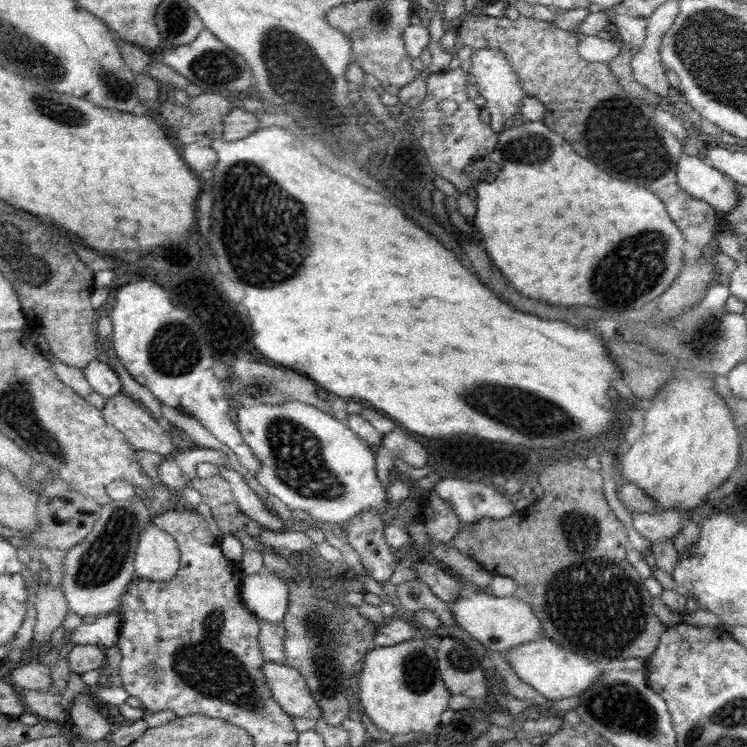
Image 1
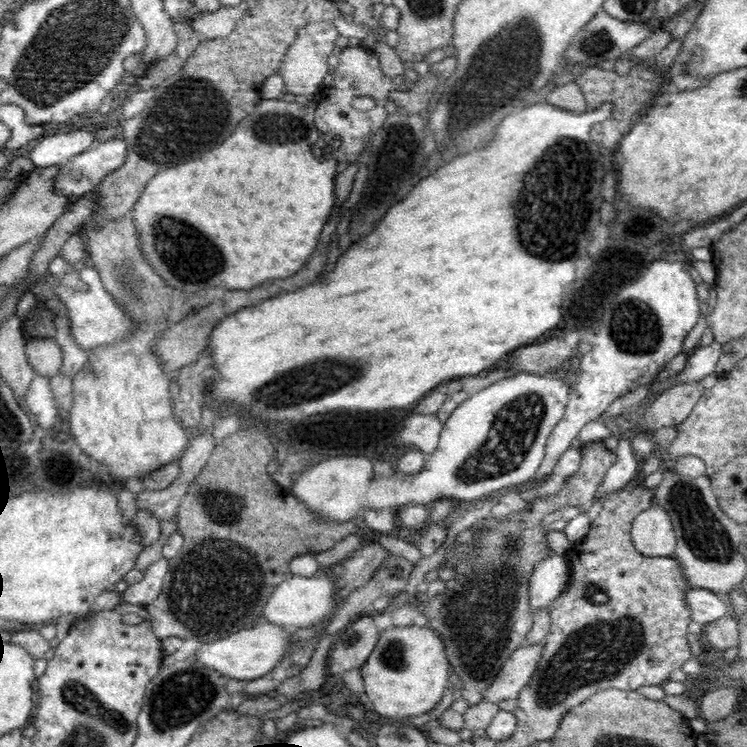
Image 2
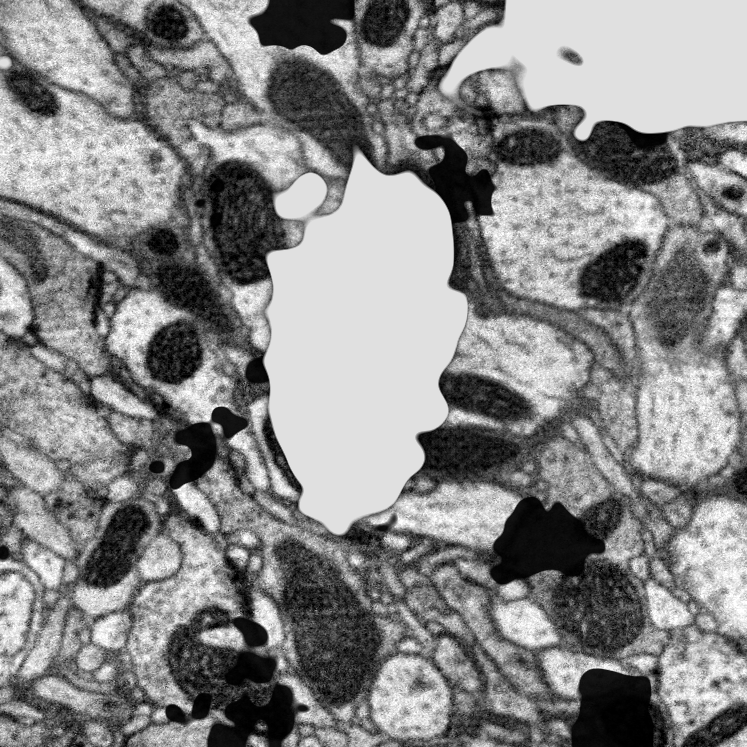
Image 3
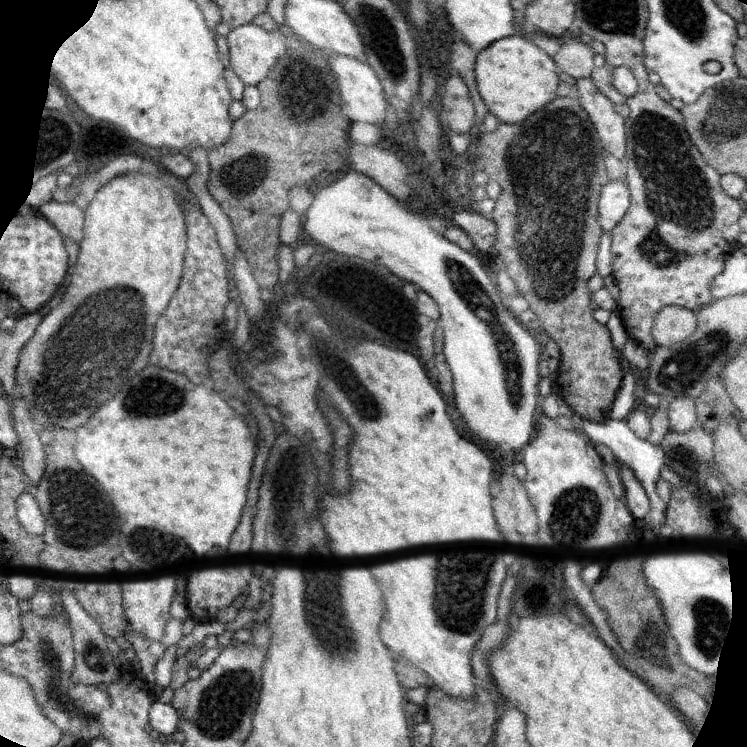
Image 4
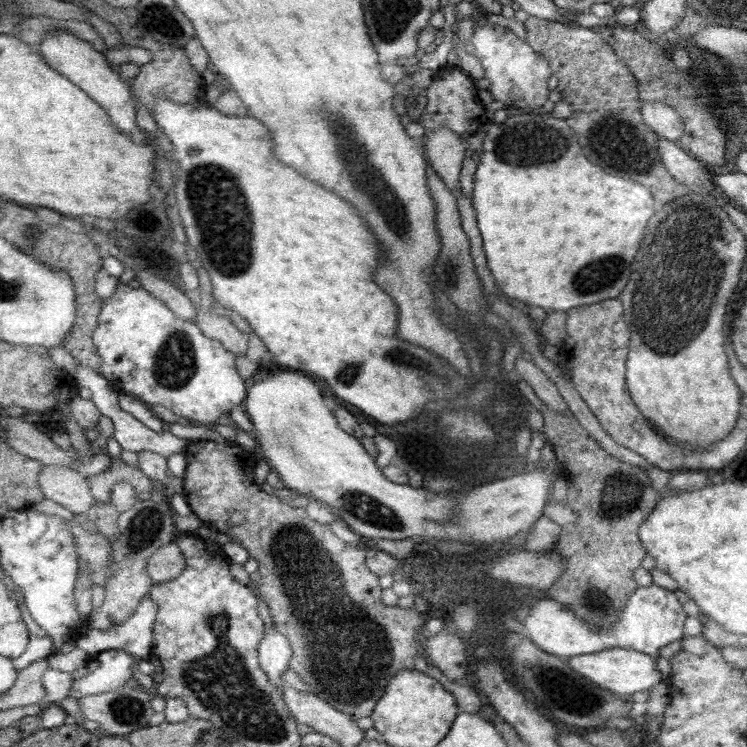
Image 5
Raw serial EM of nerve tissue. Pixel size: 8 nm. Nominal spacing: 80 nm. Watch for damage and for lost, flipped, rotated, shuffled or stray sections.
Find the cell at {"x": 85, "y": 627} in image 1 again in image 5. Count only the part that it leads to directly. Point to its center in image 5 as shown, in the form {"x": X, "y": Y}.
{"x": 136, "y": 636}

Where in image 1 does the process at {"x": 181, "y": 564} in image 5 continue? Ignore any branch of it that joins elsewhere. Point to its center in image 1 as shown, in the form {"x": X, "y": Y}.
{"x": 159, "y": 558}

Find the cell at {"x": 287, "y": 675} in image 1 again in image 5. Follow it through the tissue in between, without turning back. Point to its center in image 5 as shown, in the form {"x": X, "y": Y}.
{"x": 307, "y": 708}

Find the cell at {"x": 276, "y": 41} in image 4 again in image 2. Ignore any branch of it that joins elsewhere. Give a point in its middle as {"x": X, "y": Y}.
{"x": 146, "y": 592}

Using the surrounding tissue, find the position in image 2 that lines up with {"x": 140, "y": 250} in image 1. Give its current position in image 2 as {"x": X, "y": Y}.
{"x": 668, "y": 226}

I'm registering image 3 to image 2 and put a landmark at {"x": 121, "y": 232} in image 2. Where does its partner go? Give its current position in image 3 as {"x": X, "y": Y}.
{"x": 687, "y": 251}

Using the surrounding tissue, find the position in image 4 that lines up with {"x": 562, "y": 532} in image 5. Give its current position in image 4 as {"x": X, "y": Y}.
{"x": 304, "y": 173}

